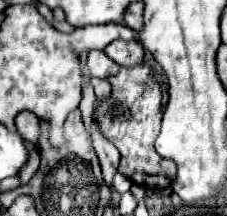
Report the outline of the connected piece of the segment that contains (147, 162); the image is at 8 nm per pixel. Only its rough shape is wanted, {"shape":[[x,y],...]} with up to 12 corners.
{"shape":[[142,62],[94,104],[118,172],[166,190],[176,166],[154,150],[166,82]]}

